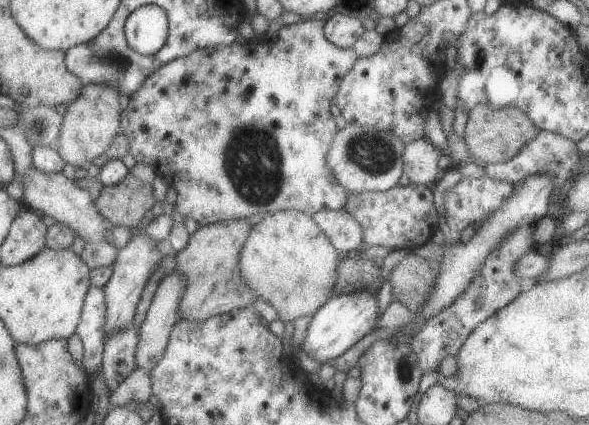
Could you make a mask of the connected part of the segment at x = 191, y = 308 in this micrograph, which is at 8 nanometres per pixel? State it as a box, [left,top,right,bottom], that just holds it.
[176,218,259,321]

